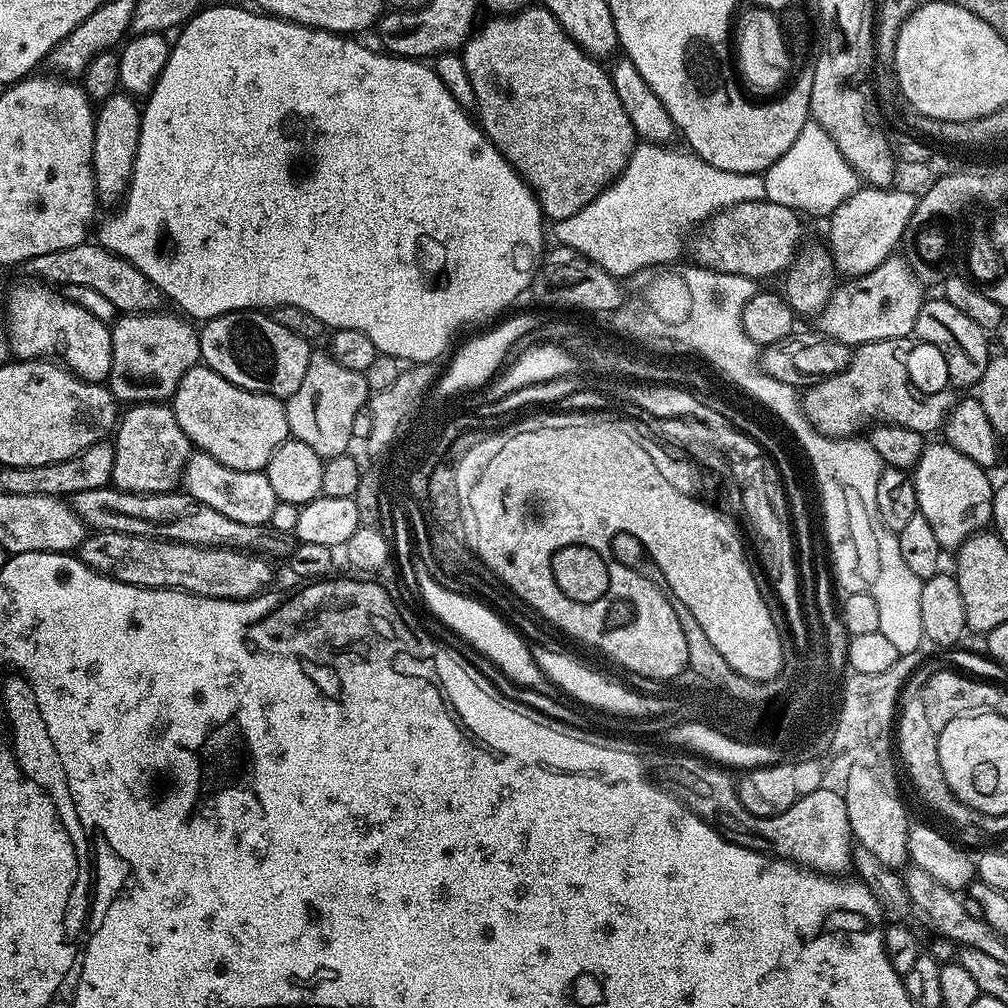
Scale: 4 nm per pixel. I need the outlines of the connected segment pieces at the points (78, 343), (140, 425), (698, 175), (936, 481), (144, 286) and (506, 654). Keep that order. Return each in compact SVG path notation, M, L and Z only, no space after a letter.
M44 282L34 283L36 284L16 284L8 292L6 331L11 355L22 360L51 358L67 368L69 372L74 373L75 376L79 376L81 380L89 380L92 384L107 381L112 361L111 327L98 322L98 318L94 318L94 314L90 314L90 310L82 310L82 306L70 302L55 287Z
M167 403L134 404L127 409L128 413L119 417L114 429L114 470L111 483L123 492L171 492L182 484L184 468L194 446L186 438L182 426L178 426L178 418Z
M637 143L624 173L600 192L594 202L578 210L578 214L570 214L570 218L555 221L556 236L560 239L557 241L571 248L577 257L593 260L602 270L623 278L631 272L640 274L653 266L679 261L684 231L713 212L731 204L765 199L763 175L718 170L698 155L693 155L692 164L680 172L672 161L675 156L672 146Z
M947 442L939 443L929 443L924 449L922 458L915 466L916 497L920 507L919 512L922 518L926 518L926 522L930 522L934 530L934 538L938 538L941 549L958 550L970 537L985 531L991 525L994 480L988 477L991 475L985 469L979 468L973 460L966 458L966 454L954 450Z
M90 240L67 250L39 255L28 260L24 266L27 271L38 275L35 277L58 286L91 286L113 302L117 311L124 314L157 311L161 307L160 302L164 300L157 287L129 260L114 255L98 242Z
M417 563L414 569L417 574L417 584L424 586L424 598L428 597L428 602L424 608L433 617L436 617L437 620L440 620L446 627L451 628L452 631L468 642L470 646L481 652L516 685L537 690L539 693L545 694L547 698L557 700L561 697L560 689L546 677L542 669L534 662L529 641L500 612L493 610L487 603L481 602L471 595L453 592L452 590L448 593L441 592L440 589L436 588L438 580L433 569L428 564L427 566Z

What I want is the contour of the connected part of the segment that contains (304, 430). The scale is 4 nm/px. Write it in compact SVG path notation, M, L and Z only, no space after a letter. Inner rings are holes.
M313 351L310 366L306 366L306 375L302 377L302 386L287 397L288 430L295 439L306 442L306 446L314 449L314 454L322 457L343 456L349 451L348 443L353 443L353 412L348 410L348 402L344 398L344 390L348 390L348 374L346 366L334 362L327 351Z

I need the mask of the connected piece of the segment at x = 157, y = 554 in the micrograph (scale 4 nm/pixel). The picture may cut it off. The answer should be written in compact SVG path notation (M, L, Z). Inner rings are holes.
M97 532L85 535L84 541L78 549L78 558L88 568L100 573L101 576L111 576L118 582L123 584L133 584L139 588L178 588L181 592L193 592L199 596L209 596L210 598L218 598L219 600L243 600L251 601L251 596L256 596L268 583L272 580L272 568L267 559L263 555L253 554L251 551L237 551L235 548L195 548L193 544L179 544L173 540L153 540L150 536L131 536L130 534L118 534L117 532Z

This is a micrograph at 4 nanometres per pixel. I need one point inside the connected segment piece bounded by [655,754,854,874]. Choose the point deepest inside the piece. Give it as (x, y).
(815, 833)

